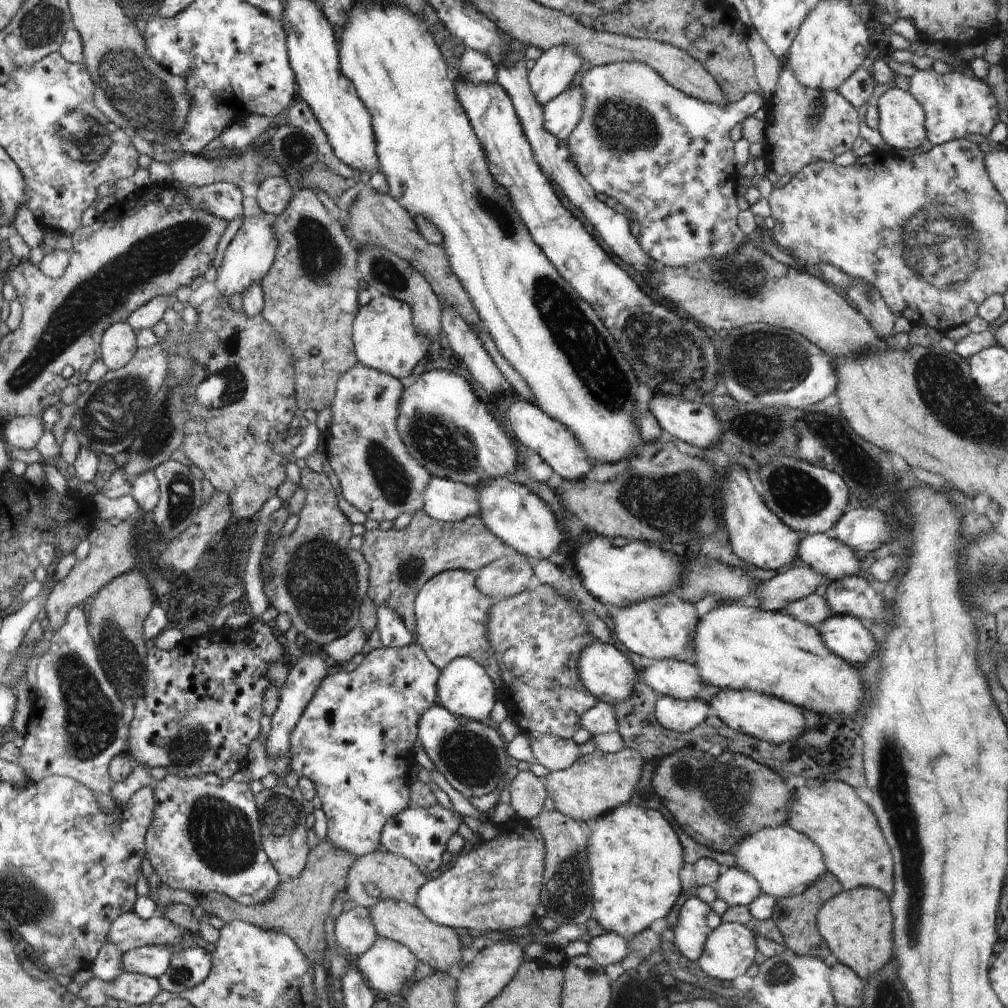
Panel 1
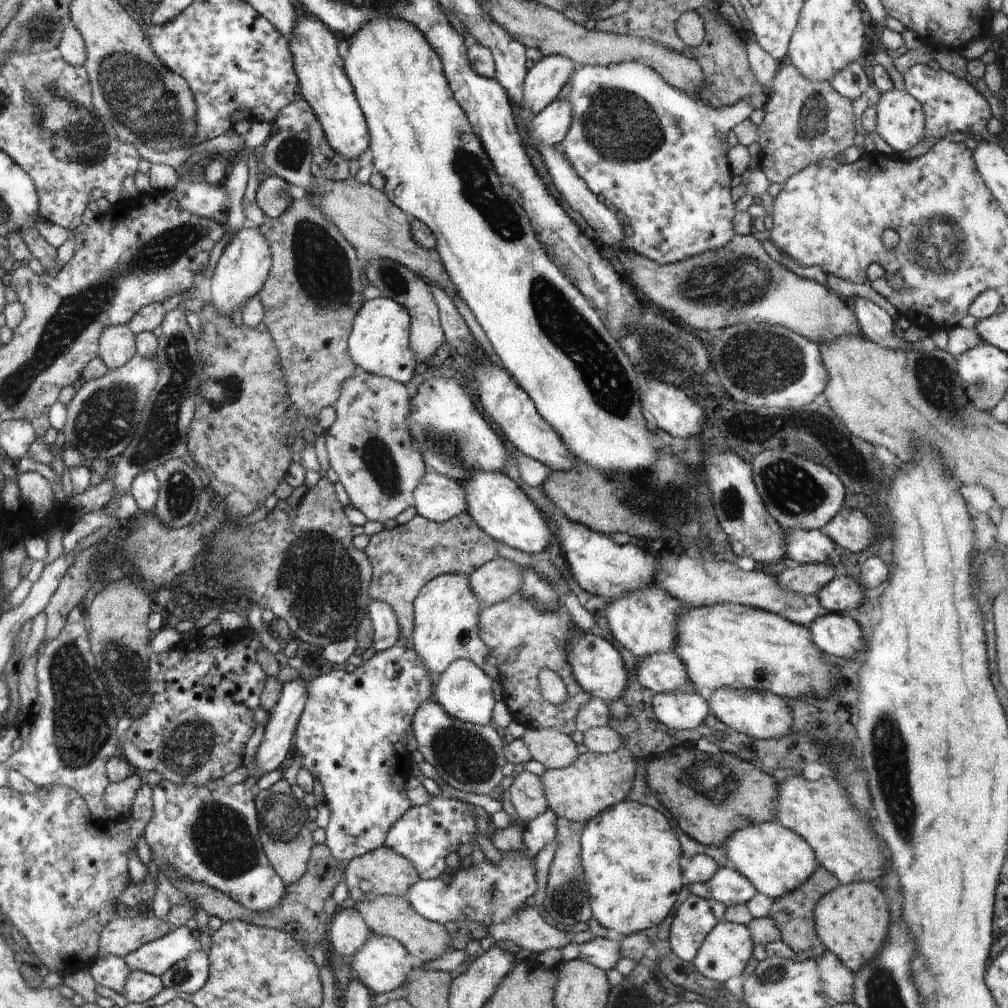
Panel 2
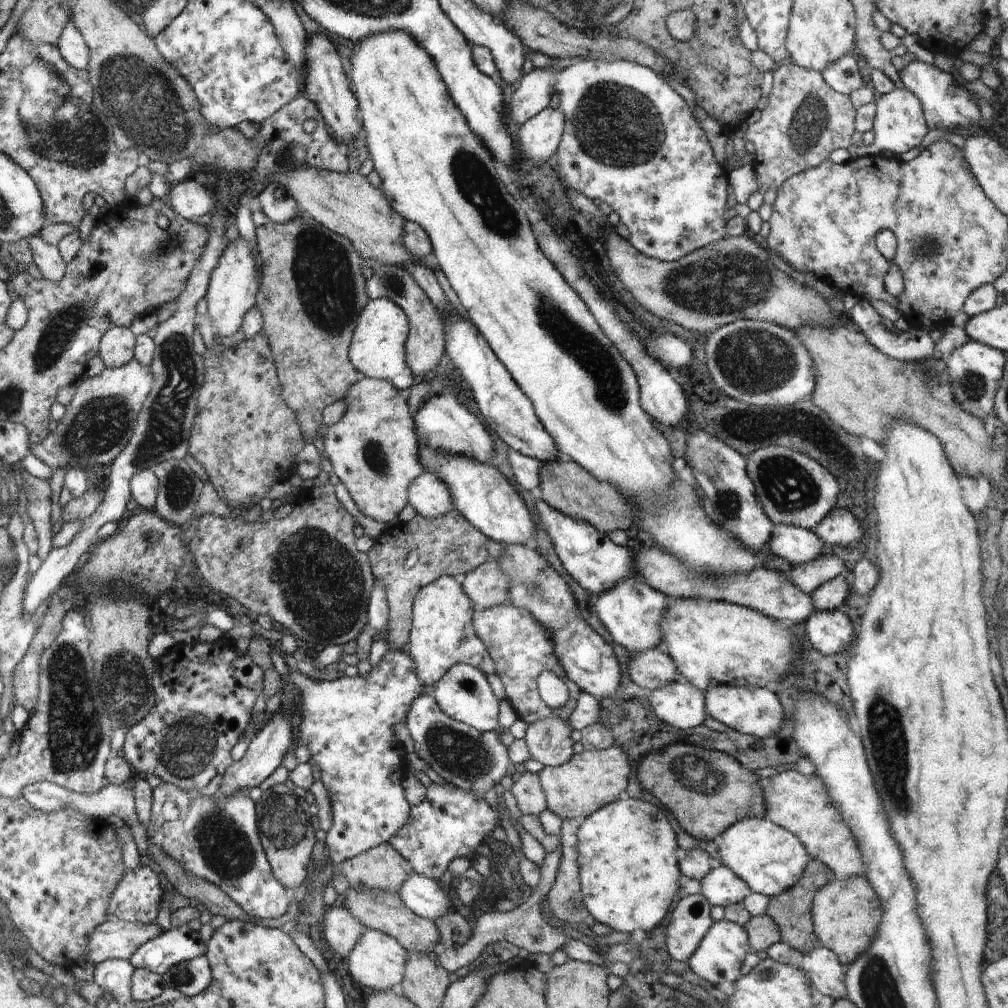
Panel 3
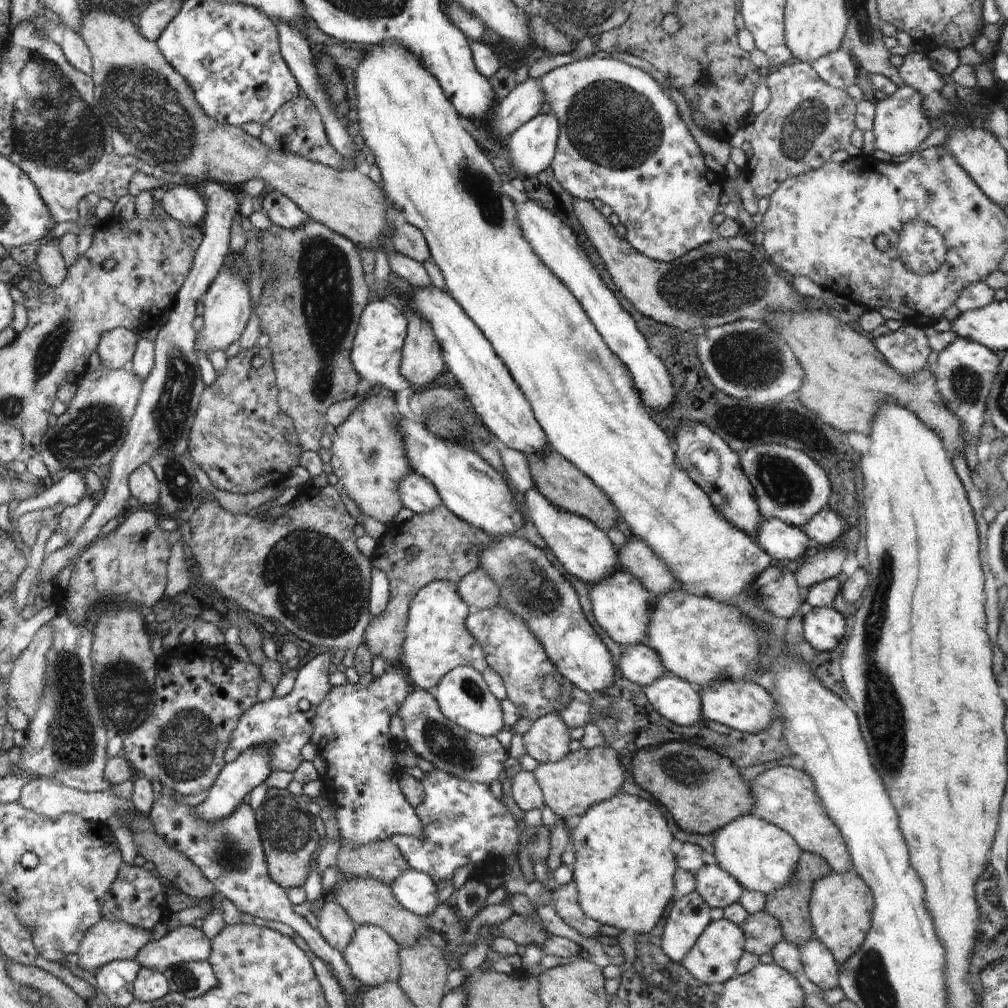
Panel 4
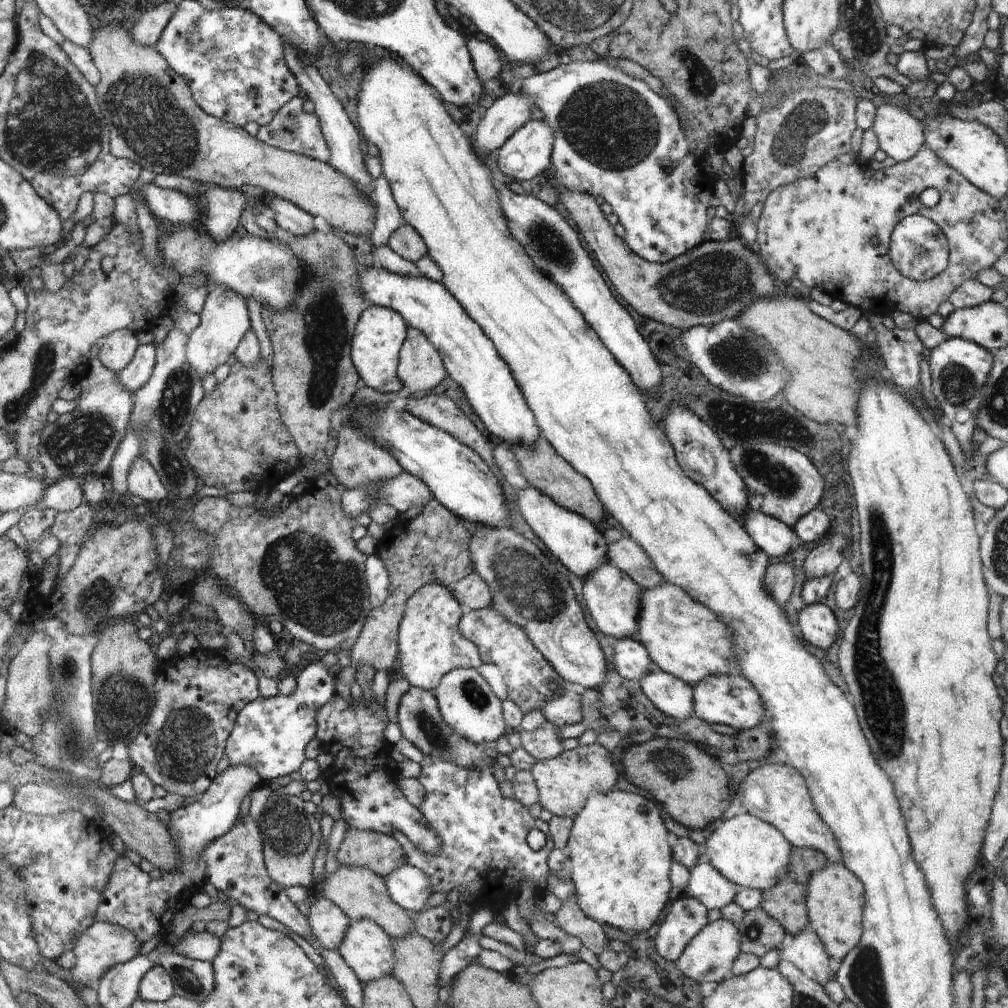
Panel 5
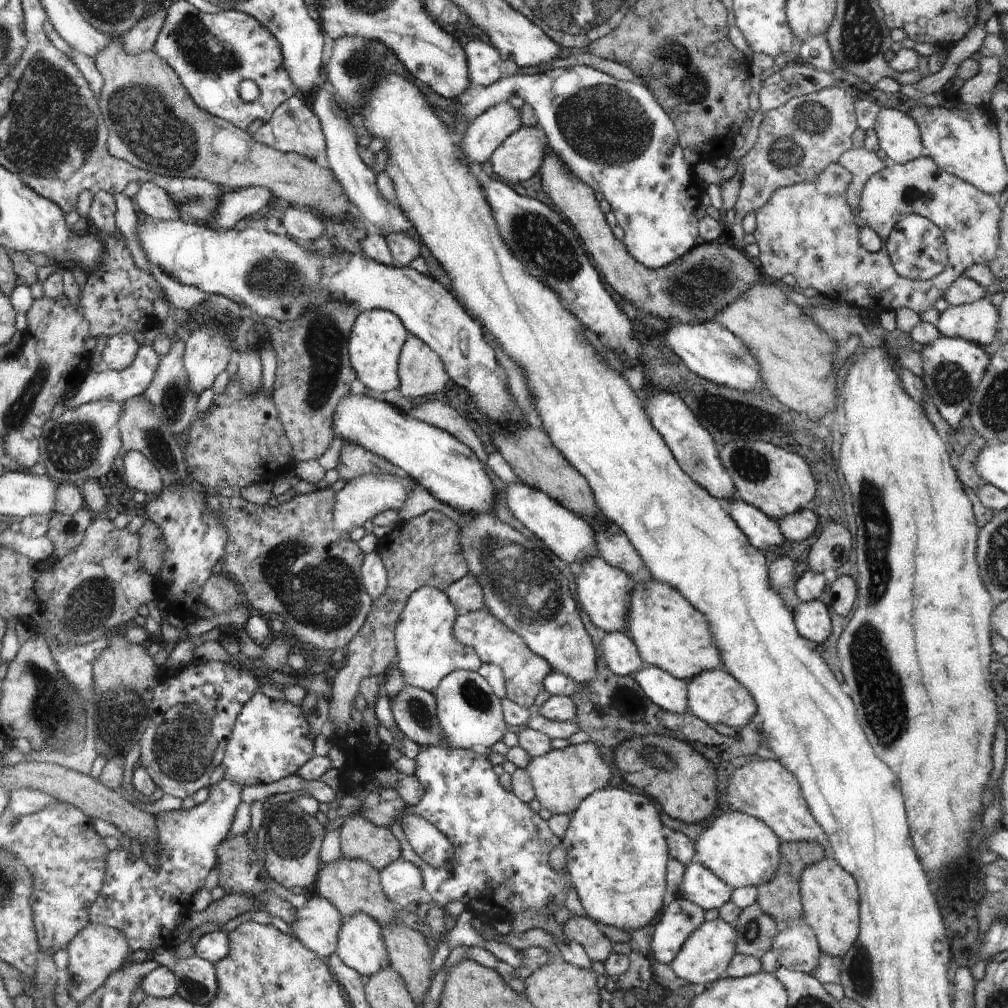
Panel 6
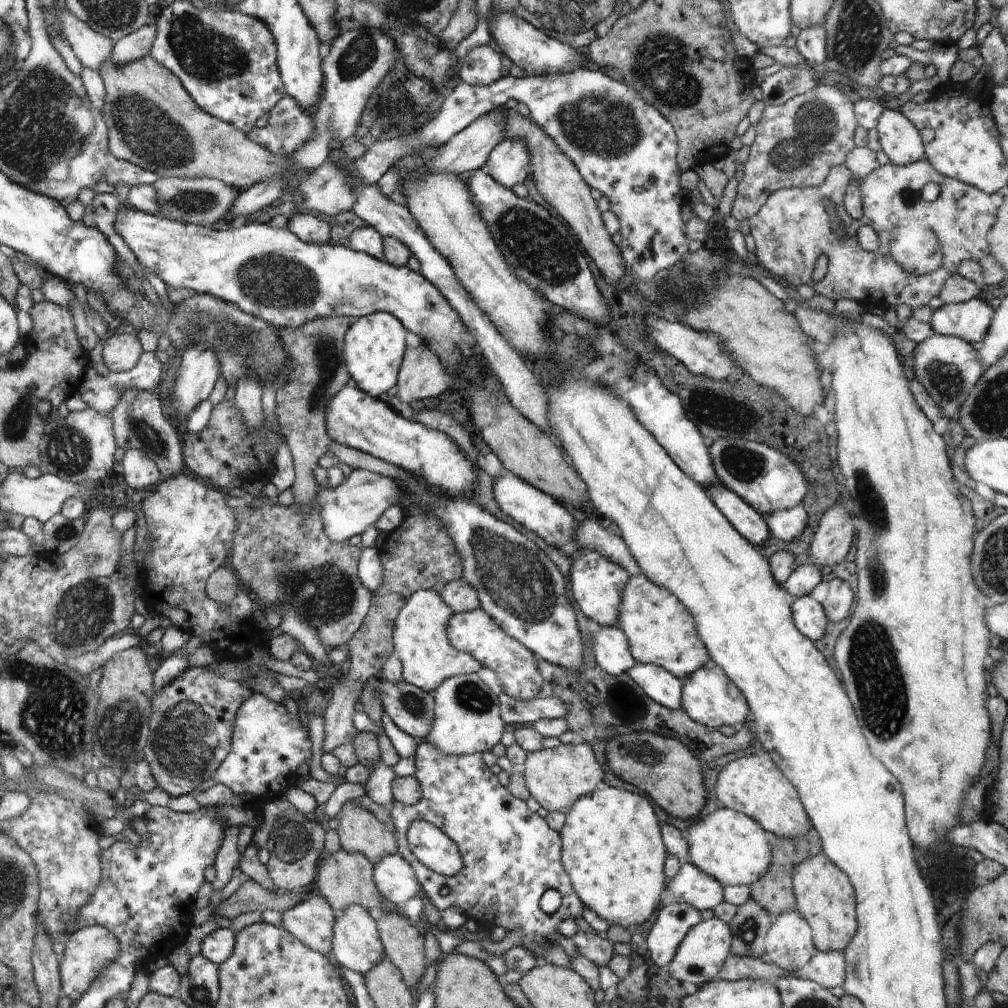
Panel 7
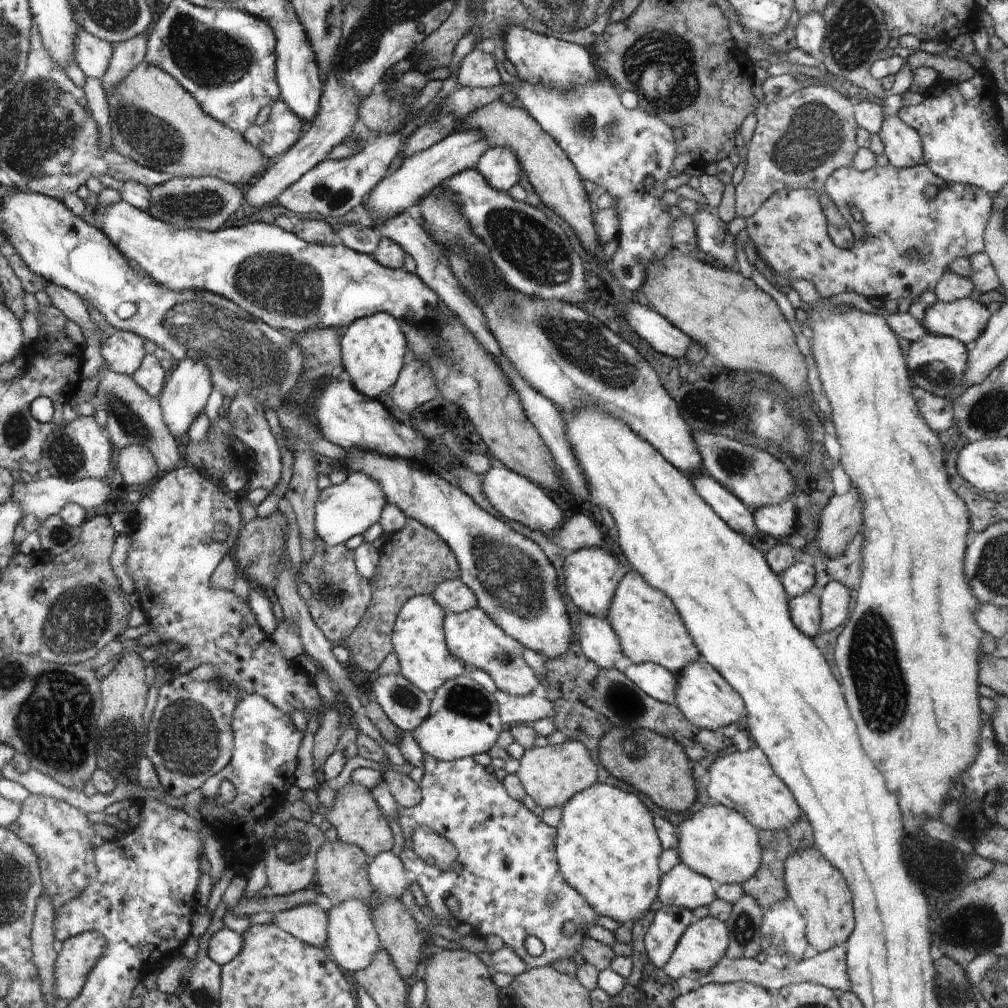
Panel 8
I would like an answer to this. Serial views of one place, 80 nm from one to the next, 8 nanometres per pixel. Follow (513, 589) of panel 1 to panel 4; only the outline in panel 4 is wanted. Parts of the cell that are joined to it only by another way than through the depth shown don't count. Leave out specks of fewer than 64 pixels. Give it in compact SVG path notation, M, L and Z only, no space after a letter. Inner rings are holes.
M480 567L464 576L464 579L457 583L456 589L470 610L488 609L500 604L498 586Z

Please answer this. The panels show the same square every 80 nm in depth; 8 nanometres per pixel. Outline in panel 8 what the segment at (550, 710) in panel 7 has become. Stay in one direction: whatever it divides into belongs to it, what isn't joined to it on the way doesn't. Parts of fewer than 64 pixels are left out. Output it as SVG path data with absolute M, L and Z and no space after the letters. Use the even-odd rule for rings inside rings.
M506 692L493 693L499 704L499 717L504 726L520 724L532 724L544 718L554 716L554 706L546 700L533 694L527 696L513 696Z

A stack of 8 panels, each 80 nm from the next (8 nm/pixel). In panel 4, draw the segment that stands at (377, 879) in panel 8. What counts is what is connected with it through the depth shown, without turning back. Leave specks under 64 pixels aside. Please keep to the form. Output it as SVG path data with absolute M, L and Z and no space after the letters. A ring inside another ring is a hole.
M402 872L392 882L391 892L404 908L417 916L428 916L439 906L437 886L424 872Z

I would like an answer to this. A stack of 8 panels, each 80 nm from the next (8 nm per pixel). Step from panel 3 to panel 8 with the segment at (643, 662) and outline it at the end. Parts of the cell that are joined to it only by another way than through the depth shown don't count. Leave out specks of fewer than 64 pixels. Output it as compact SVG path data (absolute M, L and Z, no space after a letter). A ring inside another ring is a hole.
M584 612L578 614L578 643L588 660L600 668L615 669L615 664L624 658L618 636L607 619L599 618Z

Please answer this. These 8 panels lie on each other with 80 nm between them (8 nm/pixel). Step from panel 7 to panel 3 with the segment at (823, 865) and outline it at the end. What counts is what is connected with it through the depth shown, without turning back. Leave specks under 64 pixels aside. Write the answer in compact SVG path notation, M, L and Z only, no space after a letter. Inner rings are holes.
M860 876L847 880L835 878L830 884L820 886L812 900L813 928L820 946L830 950L844 968L852 964L864 950L868 950L868 944L876 936L880 916L880 900L868 880Z

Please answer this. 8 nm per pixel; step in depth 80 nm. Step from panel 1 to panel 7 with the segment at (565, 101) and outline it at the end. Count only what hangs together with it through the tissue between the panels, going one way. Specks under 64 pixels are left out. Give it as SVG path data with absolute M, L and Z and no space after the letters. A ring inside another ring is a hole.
M502 140L486 160L481 169L494 181L498 181L504 188L512 188L516 184L523 184L526 176L531 174L530 152L522 140Z

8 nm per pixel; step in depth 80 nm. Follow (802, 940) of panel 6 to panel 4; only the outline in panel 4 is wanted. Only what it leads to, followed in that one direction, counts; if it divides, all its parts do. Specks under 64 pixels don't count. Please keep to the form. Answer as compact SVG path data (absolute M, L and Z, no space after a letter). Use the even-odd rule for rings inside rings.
M810 938L797 949L805 976L810 982L816 984L823 992L839 986L838 964L819 939Z

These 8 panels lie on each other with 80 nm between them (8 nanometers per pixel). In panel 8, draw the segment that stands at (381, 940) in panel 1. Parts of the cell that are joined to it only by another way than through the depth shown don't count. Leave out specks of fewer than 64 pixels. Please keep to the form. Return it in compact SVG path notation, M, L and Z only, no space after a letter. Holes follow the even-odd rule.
M357 899L344 900L339 906L332 906L327 911L328 917L328 943L327 948L332 952L340 968L353 974L368 967L375 959L376 952L382 947L379 941L378 930L371 919L371 910L367 904Z

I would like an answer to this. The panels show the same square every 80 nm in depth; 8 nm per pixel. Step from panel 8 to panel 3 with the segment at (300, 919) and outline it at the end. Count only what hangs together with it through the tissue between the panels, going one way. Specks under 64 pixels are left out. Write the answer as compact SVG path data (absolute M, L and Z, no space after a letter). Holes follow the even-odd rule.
M339 902L329 906L320 932L332 952L348 957L359 943L363 929L363 925Z

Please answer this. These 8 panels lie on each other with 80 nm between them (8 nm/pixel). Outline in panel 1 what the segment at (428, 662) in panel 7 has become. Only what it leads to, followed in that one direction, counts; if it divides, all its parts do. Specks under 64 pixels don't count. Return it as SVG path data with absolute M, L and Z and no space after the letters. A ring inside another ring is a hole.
M450 569L428 580L414 599L414 618L416 619L415 640L427 653L436 668L442 670L459 657L473 658L483 665L495 681L496 688L503 687L502 666L491 648L487 622L494 598L479 591L476 574L469 570Z

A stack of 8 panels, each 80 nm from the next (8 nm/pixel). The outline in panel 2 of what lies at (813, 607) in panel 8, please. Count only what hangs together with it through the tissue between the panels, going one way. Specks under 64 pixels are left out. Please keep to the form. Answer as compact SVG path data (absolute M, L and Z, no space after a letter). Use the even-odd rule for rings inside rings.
M823 612L808 627L814 646L828 656L854 658L866 646L863 631L847 613Z

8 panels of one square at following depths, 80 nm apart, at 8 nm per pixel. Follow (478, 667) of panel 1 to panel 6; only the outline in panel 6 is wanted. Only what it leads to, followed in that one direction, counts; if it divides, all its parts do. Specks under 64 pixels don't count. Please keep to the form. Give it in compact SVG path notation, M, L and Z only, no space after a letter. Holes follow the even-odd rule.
M452 672L439 685L434 696L438 701L440 728L449 747L487 752L492 745L503 740L507 724L503 717L502 700L497 698L490 684L477 672Z

